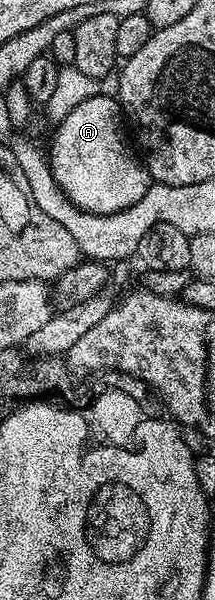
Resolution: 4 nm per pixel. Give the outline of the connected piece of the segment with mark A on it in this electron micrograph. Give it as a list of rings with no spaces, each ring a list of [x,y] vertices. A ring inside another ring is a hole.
[[[99,93],[88,97],[88,101],[80,101],[68,117],[57,120],[55,127],[58,128],[48,148],[50,169],[60,189],[79,210],[92,214],[120,213],[148,192],[152,184],[150,172],[145,162],[134,156],[135,148],[126,144],[122,105],[113,94]]]

